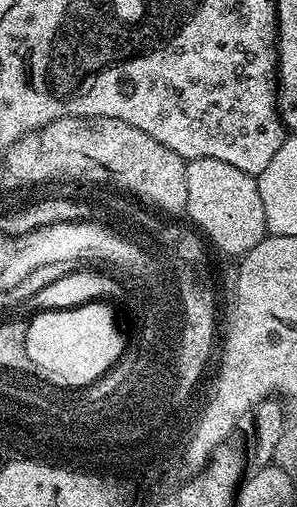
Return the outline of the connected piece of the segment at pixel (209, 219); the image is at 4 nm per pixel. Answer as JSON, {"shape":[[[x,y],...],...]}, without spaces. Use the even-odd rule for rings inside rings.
{"shape":[[[192,159],[186,162],[188,203],[186,213],[195,221],[201,236],[222,255],[243,254],[268,236],[264,203],[260,203],[258,182],[251,174],[220,159]]]}

